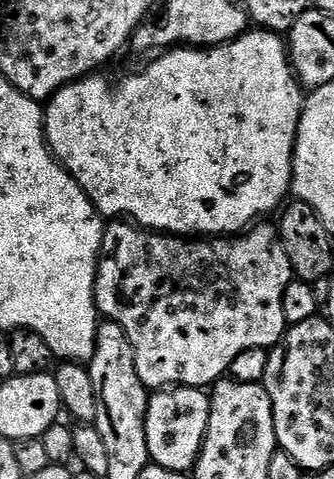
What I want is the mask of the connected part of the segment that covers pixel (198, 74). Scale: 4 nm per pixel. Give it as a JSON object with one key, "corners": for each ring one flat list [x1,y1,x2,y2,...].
{"corners":[[254,28,241,34,234,42,225,42,222,46,167,49,159,53,162,55,155,62,148,63,135,74,124,75,119,82,98,78,102,76,91,76,68,84,63,90,57,90,44,106,46,142,50,151,74,177,76,184,80,184,103,219,129,220,159,234,175,236,237,236,249,230,259,220,270,216,266,214,272,213,274,209,277,211,291,197,294,184,294,145,302,119,304,90,290,64,287,43,283,39,281,42,277,36,277,33,269,30]]}

